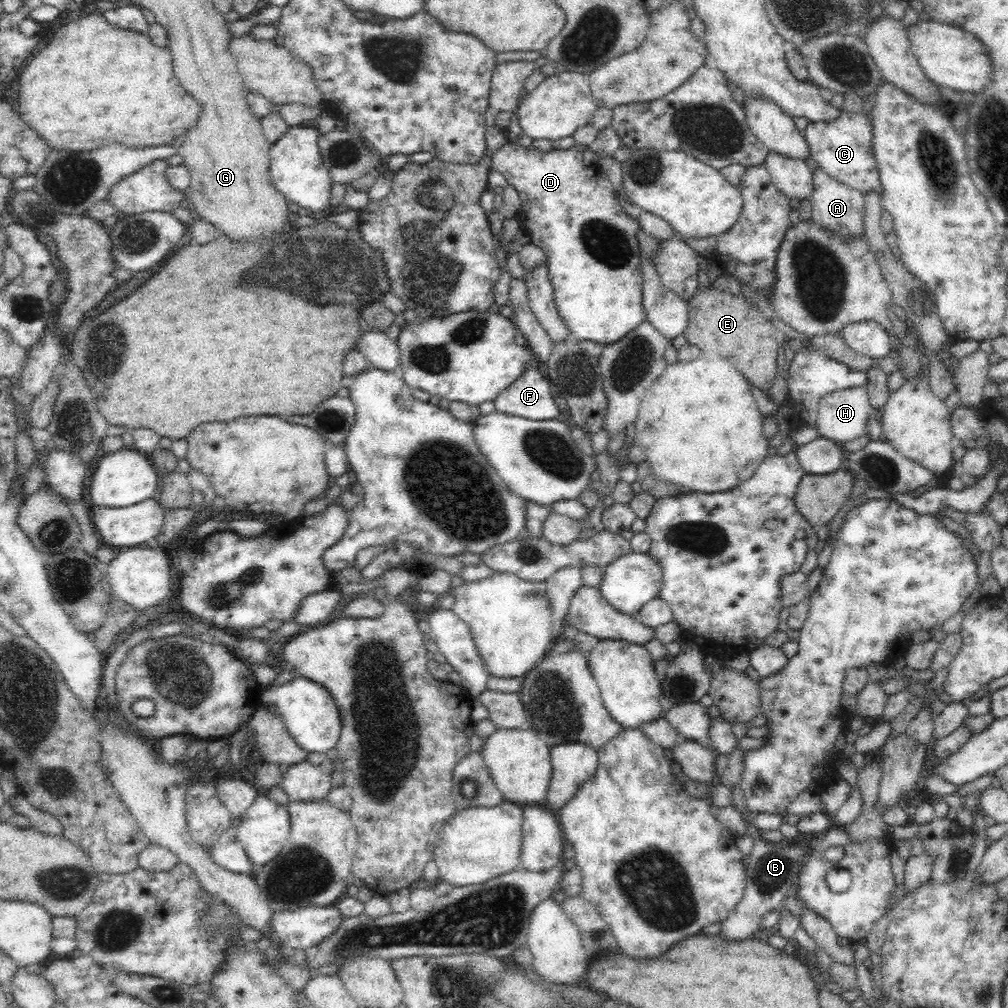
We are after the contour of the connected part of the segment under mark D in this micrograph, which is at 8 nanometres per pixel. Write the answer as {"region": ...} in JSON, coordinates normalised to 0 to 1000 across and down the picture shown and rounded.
{"region":[[[506,139],[502,143],[499,143],[490,153],[487,155],[488,169],[496,171],[502,178],[504,184],[510,186],[514,189],[514,195],[516,195],[516,206],[512,211],[512,217],[516,220],[516,226],[526,234],[526,241],[538,246],[542,253],[542,259],[544,266],[544,274],[548,281],[549,295],[553,302],[553,309],[558,314],[560,321],[562,321],[565,332],[569,332],[573,337],[587,337],[594,339],[595,341],[607,341],[619,335],[620,331],[623,331],[625,327],[629,327],[636,319],[641,318],[641,309],[637,305],[637,282],[638,282],[638,270],[637,270],[637,254],[636,246],[634,245],[634,238],[632,235],[634,224],[633,217],[627,217],[624,213],[621,213],[617,209],[613,199],[609,197],[610,188],[608,183],[602,173],[595,168],[592,164],[580,164],[577,156],[577,150],[565,146],[564,148],[547,148],[546,151],[539,152],[536,148],[527,145],[516,145],[514,142],[510,142]]]}

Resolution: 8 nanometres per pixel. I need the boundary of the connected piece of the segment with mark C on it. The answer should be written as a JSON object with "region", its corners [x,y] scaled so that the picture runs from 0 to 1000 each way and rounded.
{"region":[[[835,111],[833,117],[825,121],[804,121],[798,129],[798,139],[802,142],[804,155],[812,167],[831,181],[856,191],[863,188],[875,190],[869,158],[865,151],[865,127],[866,123],[857,116],[857,113],[844,115],[841,111]]]}

